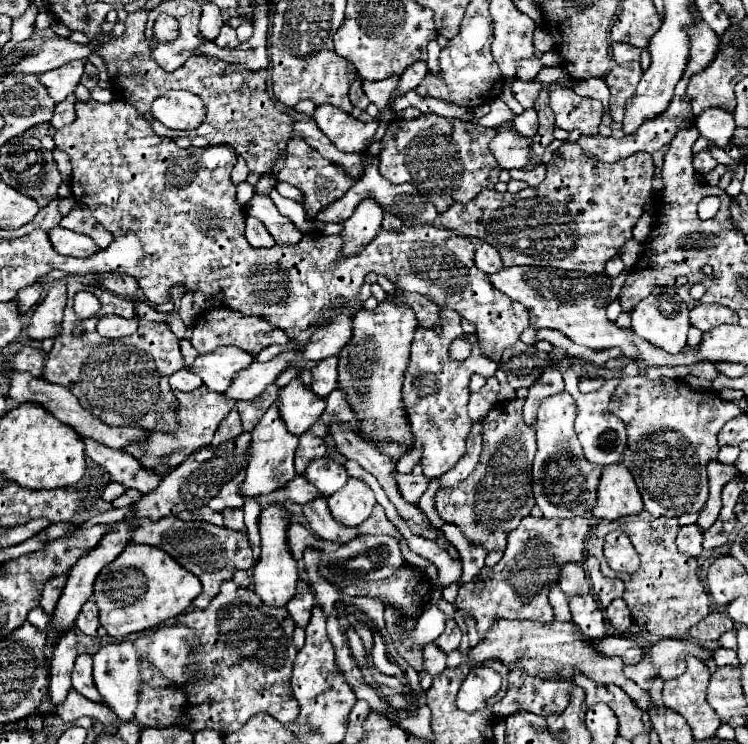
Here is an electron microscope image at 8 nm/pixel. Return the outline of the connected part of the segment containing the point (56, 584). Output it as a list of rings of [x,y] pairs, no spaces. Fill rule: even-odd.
[[[67,574],[63,576],[57,576],[57,578],[51,578],[51,582],[45,584],[43,588],[43,596],[41,596],[41,608],[51,614],[55,610],[55,604],[57,604],[57,598],[61,596],[61,590],[65,586],[65,580],[67,580]]]

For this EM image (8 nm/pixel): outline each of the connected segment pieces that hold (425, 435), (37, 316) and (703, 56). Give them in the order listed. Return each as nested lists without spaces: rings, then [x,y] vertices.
[[[443,310],[443,320],[441,320],[441,330],[427,330],[427,328],[417,328],[415,340],[411,344],[411,360],[405,372],[405,382],[403,382],[403,406],[407,410],[407,422],[411,428],[411,446],[401,446],[399,442],[373,442],[367,440],[371,446],[377,446],[385,456],[399,460],[401,456],[409,454],[415,446],[421,448],[421,460],[419,464],[423,466],[425,476],[437,478],[443,472],[449,472],[461,456],[467,452],[467,436],[471,432],[471,420],[467,416],[467,402],[469,402],[469,378],[473,374],[481,374],[485,378],[493,376],[497,370],[497,364],[489,360],[479,348],[477,340],[471,338],[471,356],[467,360],[453,360],[449,356],[449,346],[455,338],[465,338],[461,330],[461,318],[453,310]]]
[[[59,284],[49,290],[45,300],[35,308],[27,334],[31,340],[45,340],[45,338],[57,338],[61,330],[63,320],[63,308],[67,302],[67,286]]]
[[[695,10],[695,20],[697,20],[697,26],[693,30],[689,30],[689,36],[691,36],[691,54],[689,54],[689,64],[685,68],[685,74],[683,78],[677,82],[675,86],[675,94],[677,96],[683,96],[685,94],[685,86],[687,86],[687,80],[693,72],[699,72],[703,70],[713,58],[715,58],[715,52],[717,52],[717,46],[719,46],[719,38],[717,34],[713,34],[713,30],[709,28],[709,24],[699,16],[699,12]]]

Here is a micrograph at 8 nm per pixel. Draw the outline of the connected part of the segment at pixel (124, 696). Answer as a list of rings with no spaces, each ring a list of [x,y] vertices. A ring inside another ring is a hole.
[[[129,640],[103,646],[99,648],[97,654],[93,654],[93,680],[103,702],[109,708],[113,708],[113,712],[123,722],[135,720],[135,706],[137,706],[137,692],[139,692],[139,660]]]

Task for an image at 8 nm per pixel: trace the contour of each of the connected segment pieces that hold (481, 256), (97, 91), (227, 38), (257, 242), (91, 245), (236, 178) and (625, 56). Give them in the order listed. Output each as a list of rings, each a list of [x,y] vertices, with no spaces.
[[[483,242],[475,252],[475,266],[479,270],[491,274],[491,272],[497,272],[503,266],[503,262],[501,262],[499,252],[493,246],[489,246],[487,242]]]
[[[100,87],[89,90],[91,97],[100,103],[109,103],[115,98],[115,94],[111,89],[102,89]]]
[[[223,24],[223,26],[221,26],[219,36],[215,38],[215,44],[217,44],[217,46],[221,46],[221,48],[237,48],[239,40],[237,40],[237,36],[235,36],[235,30],[233,30],[233,28],[229,28],[227,24]]]
[[[247,218],[247,228],[245,228],[245,238],[251,242],[253,248],[273,248],[275,242],[271,238],[271,234],[265,230],[265,226],[261,222],[257,222],[257,218]]]
[[[61,226],[51,228],[47,234],[49,234],[49,240],[51,240],[53,248],[59,254],[63,254],[63,256],[79,256],[79,258],[85,258],[85,256],[91,256],[91,254],[97,252],[97,244],[89,236],[85,236],[85,234],[67,232]]]
[[[239,156],[239,158],[237,158],[237,164],[233,166],[233,172],[231,172],[231,180],[233,180],[233,184],[237,186],[237,184],[241,184],[241,182],[243,182],[247,176],[249,176],[247,164],[245,164],[245,160]]]
[[[613,42],[613,58],[617,64],[623,64],[623,62],[631,62],[631,60],[639,60],[641,56],[641,50],[637,46],[629,46],[629,44],[617,44]]]

